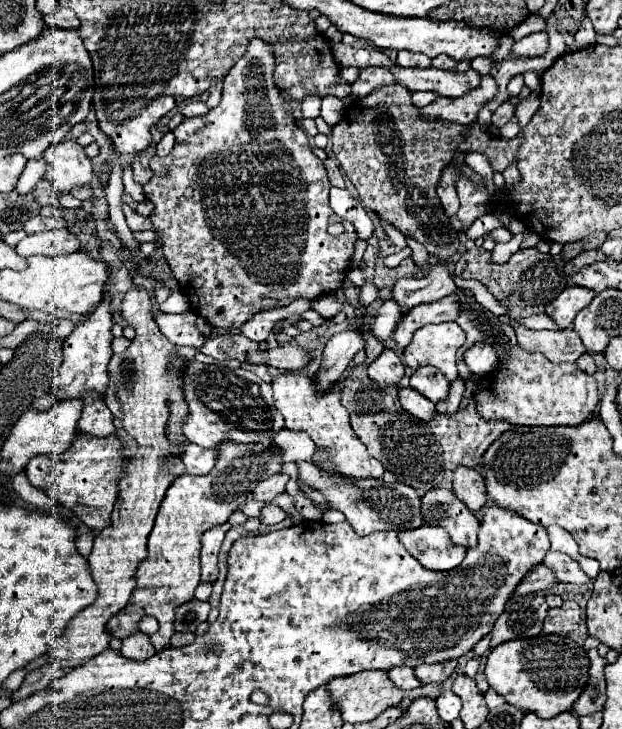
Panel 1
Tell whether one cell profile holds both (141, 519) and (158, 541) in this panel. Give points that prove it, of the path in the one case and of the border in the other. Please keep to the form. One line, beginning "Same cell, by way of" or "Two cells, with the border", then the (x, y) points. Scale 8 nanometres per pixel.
Two cells, with the border (134, 590), (136, 586), (135, 572), (138, 565), (148, 556), (148, 537), (152, 532), (160, 505), (171, 484), (178, 479)

